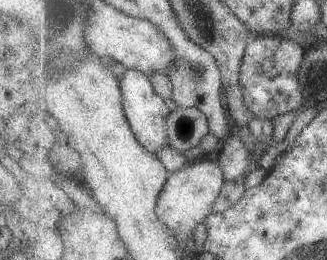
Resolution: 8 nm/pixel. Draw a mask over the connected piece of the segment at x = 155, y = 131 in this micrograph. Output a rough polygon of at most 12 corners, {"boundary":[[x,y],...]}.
{"boundary":[[129,69],[120,84],[124,110],[153,155],[171,146],[171,111],[150,77]]}

